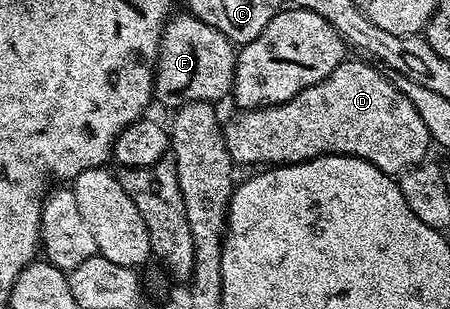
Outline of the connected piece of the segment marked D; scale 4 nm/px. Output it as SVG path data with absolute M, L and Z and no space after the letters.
M354 59L342 61L329 76L321 79L321 83L313 83L313 87L305 87L300 93L293 95L293 99L289 99L285 103L265 105L262 109L239 109L235 111L235 114L228 121L226 118L222 122L223 138L225 139L225 147L229 151L232 162L236 166L259 165L255 167L274 167L277 165L296 165L314 157L356 157L362 161L373 163L373 167L377 167L382 173L392 175L404 173L406 169L412 169L415 165L424 164L428 160L427 152L433 149L433 142L429 135L429 127L425 127L425 122L422 121L421 115L417 115L417 107L413 107L413 103L409 103L407 96L396 87L394 80L382 68L376 67L370 60L359 60L363 61L354 61Z

